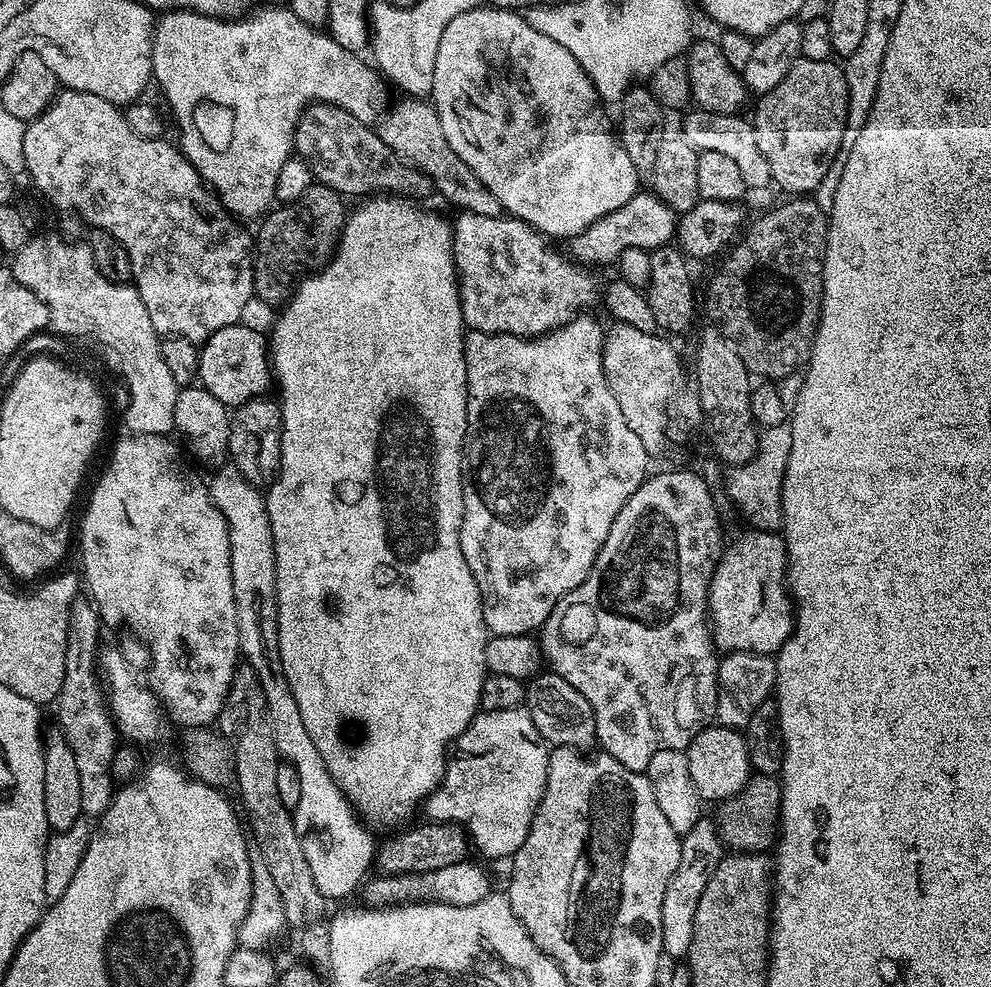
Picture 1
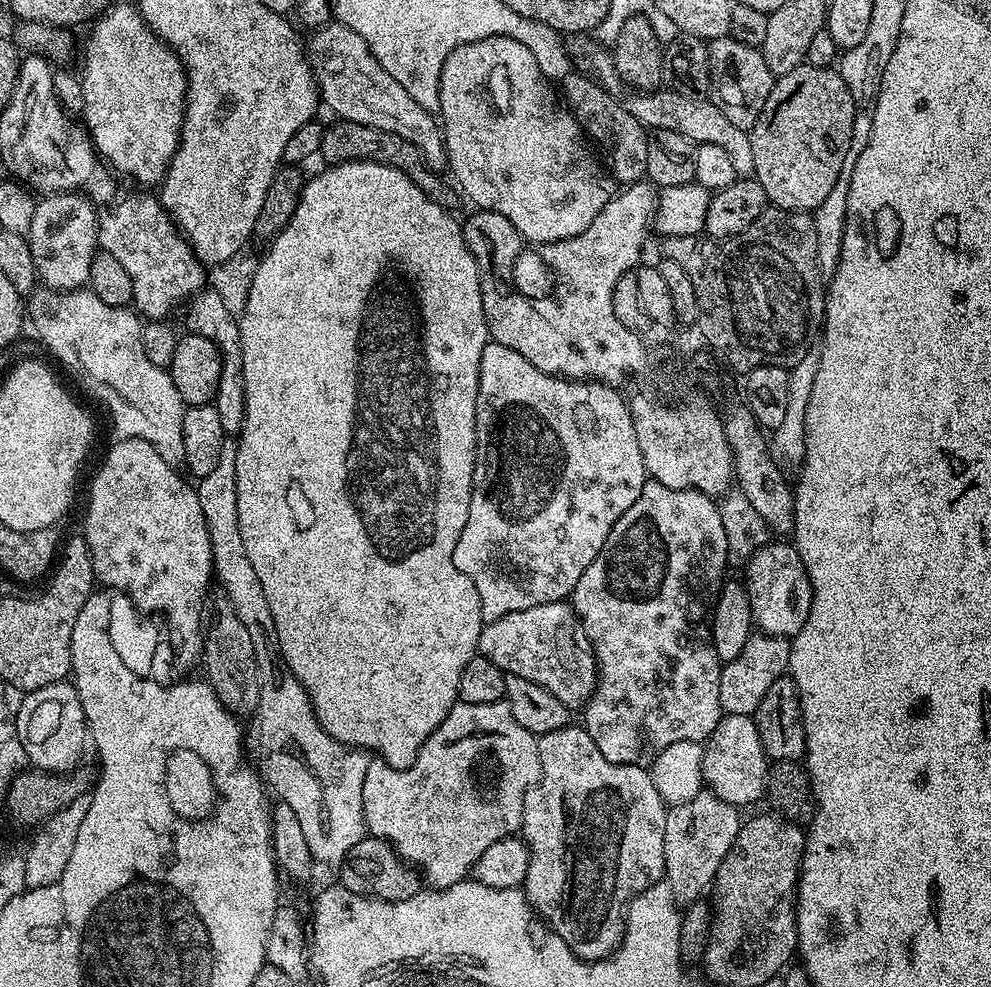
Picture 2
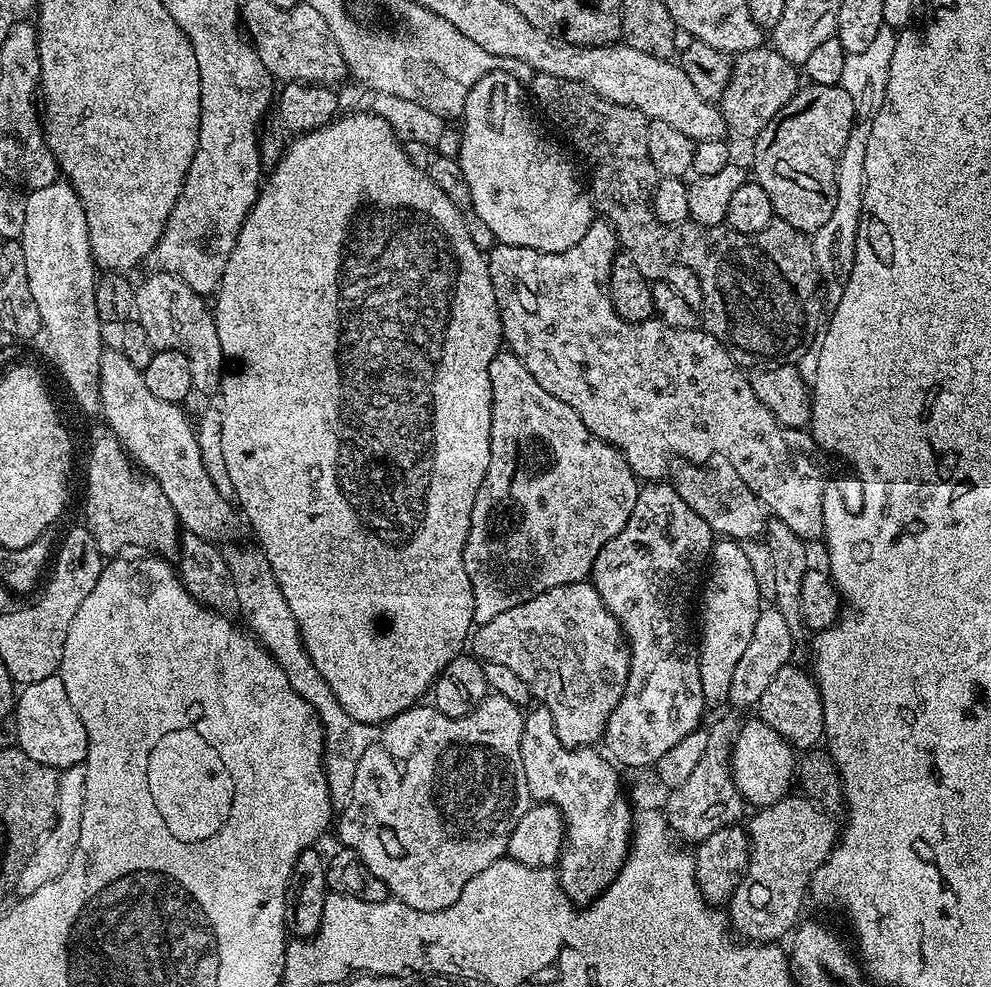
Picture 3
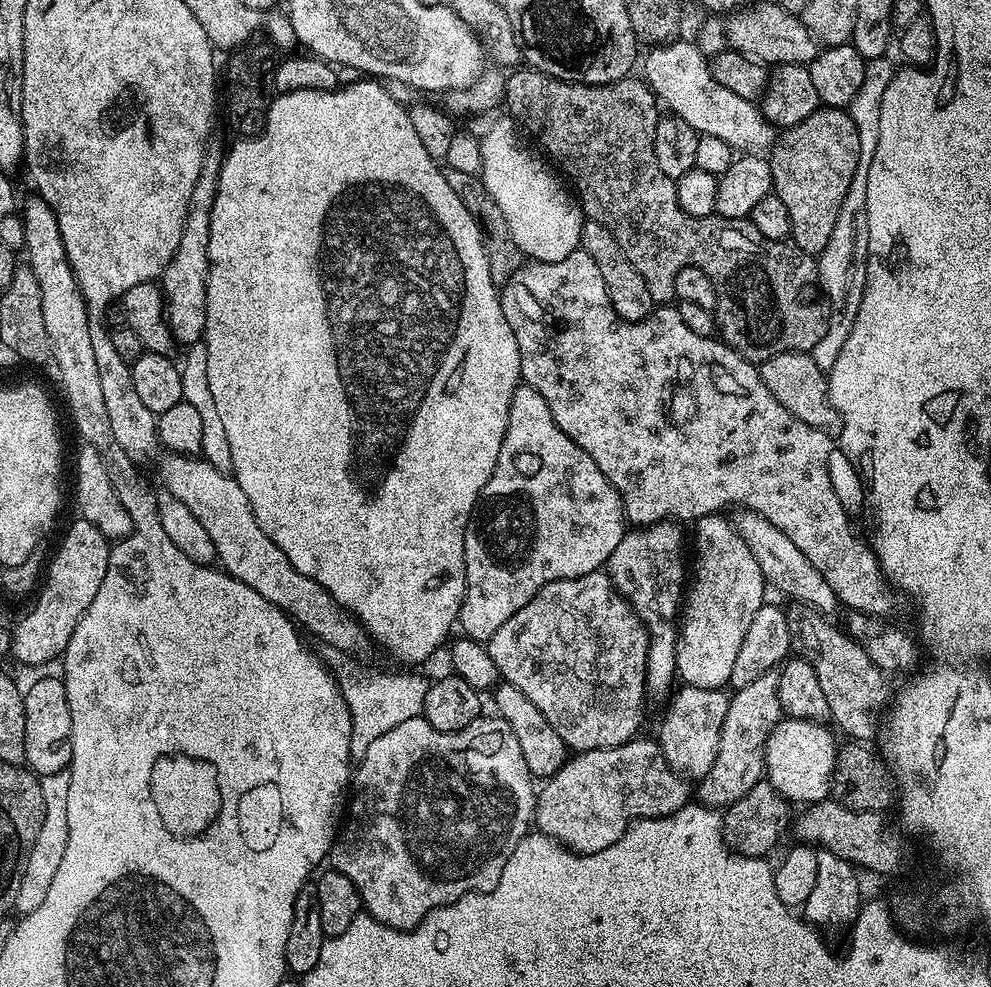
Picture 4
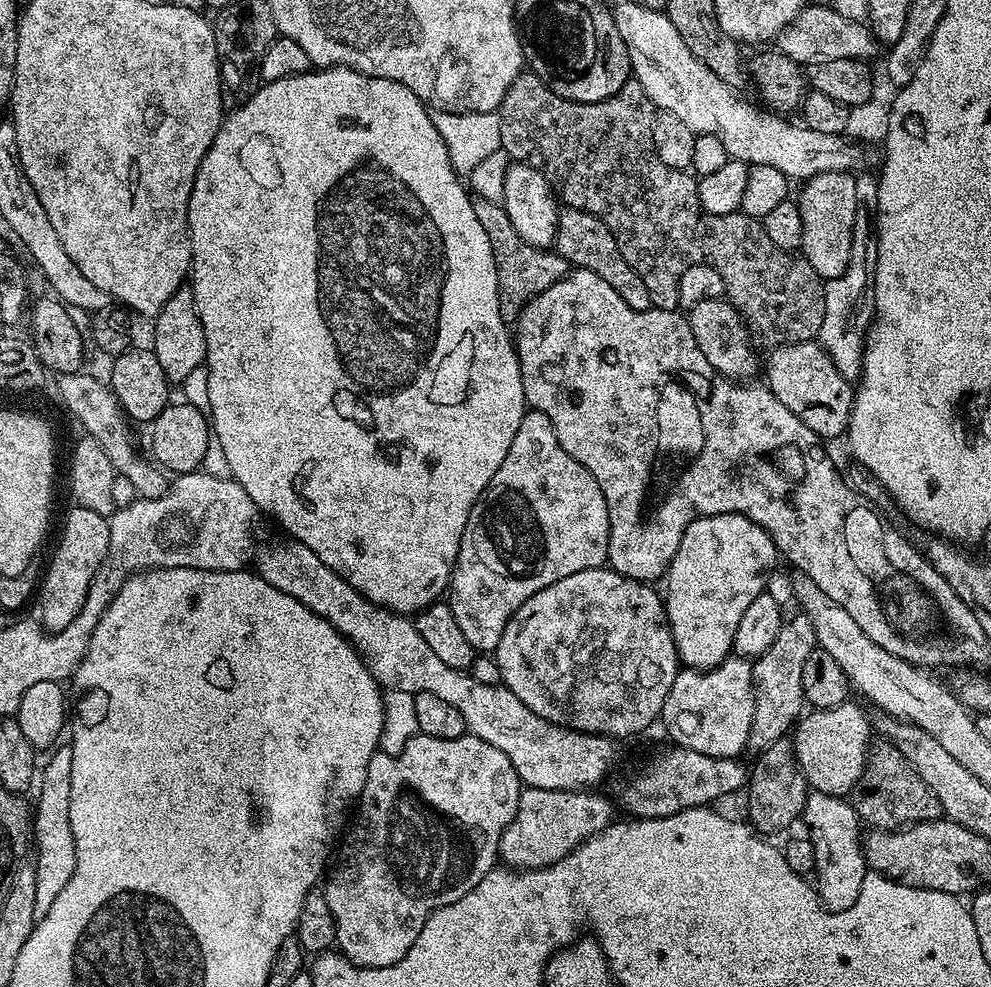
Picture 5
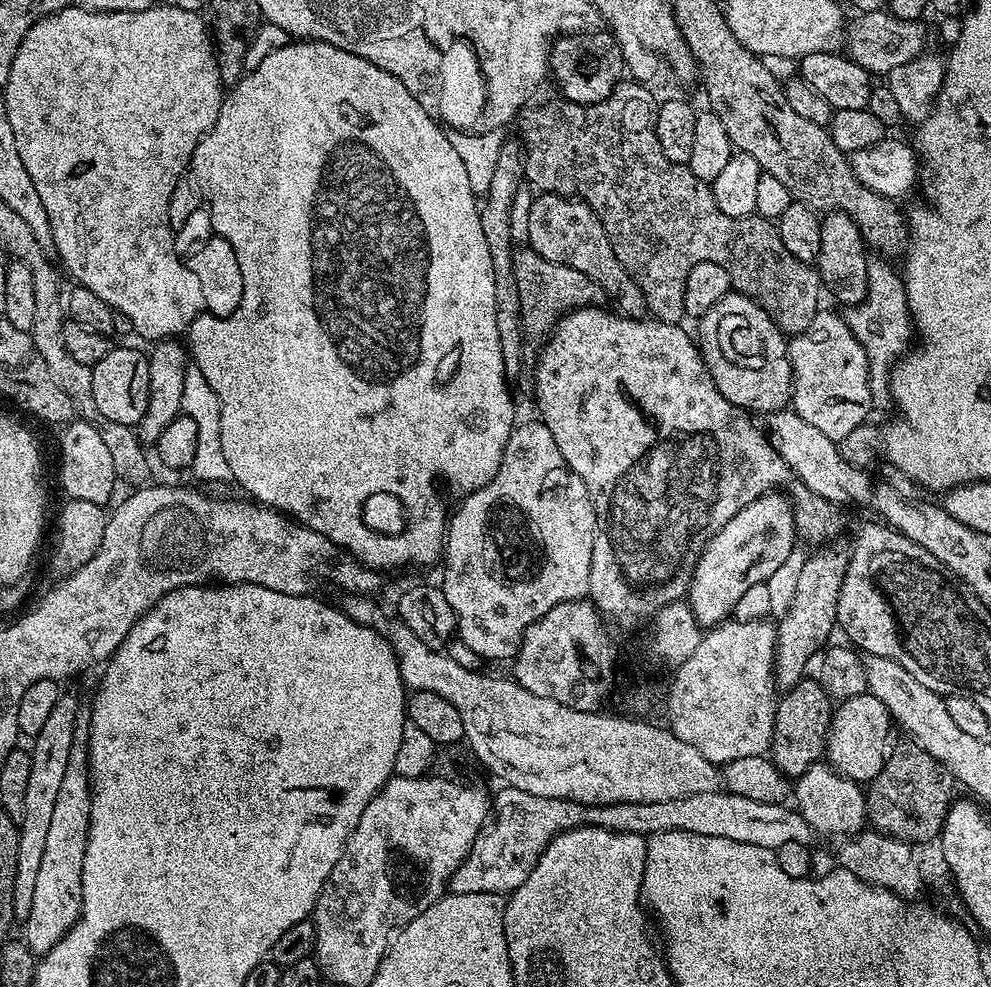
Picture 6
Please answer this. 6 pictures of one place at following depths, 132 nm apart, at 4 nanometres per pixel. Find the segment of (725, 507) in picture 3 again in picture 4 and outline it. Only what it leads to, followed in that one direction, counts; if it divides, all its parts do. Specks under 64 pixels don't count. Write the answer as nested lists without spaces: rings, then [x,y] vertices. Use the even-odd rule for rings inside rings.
[[[749,508],[733,511],[730,519],[736,531],[740,533],[742,542],[750,546],[750,554],[754,554],[758,570],[762,570],[765,581],[771,587],[773,584],[778,591],[793,596],[793,601],[808,604],[818,612],[832,614],[832,611],[838,608],[836,595],[834,590],[830,590],[830,586],[826,586],[826,578],[822,578],[822,574],[818,574],[818,570],[814,570],[810,562],[806,562],[806,554],[802,554],[802,550],[798,550],[798,546],[794,546],[794,542],[790,542],[790,538],[786,538],[786,534],[778,530],[778,526],[774,526],[774,522]]]

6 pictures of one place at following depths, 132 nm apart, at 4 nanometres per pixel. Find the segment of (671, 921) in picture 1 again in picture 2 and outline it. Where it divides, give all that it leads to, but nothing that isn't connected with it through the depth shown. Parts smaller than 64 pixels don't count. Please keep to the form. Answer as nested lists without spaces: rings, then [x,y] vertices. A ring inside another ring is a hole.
[[[707,790],[700,792],[698,798],[690,798],[690,802],[667,809],[663,879],[677,905],[693,904],[711,889],[718,866],[722,866],[722,858],[734,846],[734,838],[742,827],[740,812],[737,805],[722,802],[722,798]]]

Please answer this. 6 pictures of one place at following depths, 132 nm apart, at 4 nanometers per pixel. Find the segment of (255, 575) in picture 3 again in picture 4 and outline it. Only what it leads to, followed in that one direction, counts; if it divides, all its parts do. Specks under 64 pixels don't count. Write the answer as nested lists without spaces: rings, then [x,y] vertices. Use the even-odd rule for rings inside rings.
[[[344,654],[339,657],[340,672],[335,673],[336,685],[350,710],[350,754],[353,761],[366,758],[370,742],[382,738],[382,734],[394,730],[401,722],[410,722],[410,718],[421,715],[426,702],[426,690],[429,677],[424,677],[420,670],[400,670],[404,672],[379,672],[376,668],[367,668],[359,664],[359,659]]]

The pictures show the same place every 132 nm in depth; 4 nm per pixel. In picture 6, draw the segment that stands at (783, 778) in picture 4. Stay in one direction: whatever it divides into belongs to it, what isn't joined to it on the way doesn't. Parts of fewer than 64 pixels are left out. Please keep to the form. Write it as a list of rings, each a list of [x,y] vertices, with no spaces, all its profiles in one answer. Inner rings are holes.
[[[867,691],[849,700],[839,701],[832,713],[832,725],[826,741],[826,760],[845,778],[870,782],[882,770],[890,748],[888,731],[894,728],[886,706]]]

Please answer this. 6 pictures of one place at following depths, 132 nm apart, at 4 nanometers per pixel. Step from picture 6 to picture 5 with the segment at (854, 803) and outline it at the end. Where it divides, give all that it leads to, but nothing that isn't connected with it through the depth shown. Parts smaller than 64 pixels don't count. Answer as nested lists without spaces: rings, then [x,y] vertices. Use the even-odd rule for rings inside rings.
[[[809,791],[802,817],[802,824],[808,827],[807,835],[814,846],[814,887],[820,903],[830,912],[841,912],[854,902],[858,902],[858,894],[862,894],[864,879],[869,872],[865,849],[858,844],[862,821],[856,809],[845,797]]]

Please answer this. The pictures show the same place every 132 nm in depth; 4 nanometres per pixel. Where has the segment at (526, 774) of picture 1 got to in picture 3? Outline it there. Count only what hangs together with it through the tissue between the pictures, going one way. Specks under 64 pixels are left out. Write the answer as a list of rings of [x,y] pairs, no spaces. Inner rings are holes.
[[[489,694],[473,712],[462,718],[450,718],[434,706],[424,707],[411,708],[395,716],[393,720],[387,721],[380,728],[380,737],[370,742],[366,754],[362,754],[362,758],[358,761],[358,771],[354,774],[354,790],[350,790],[350,802],[338,816],[339,843],[343,847],[354,850],[362,858],[362,862],[366,862],[370,874],[374,874],[374,878],[382,878],[382,882],[395,899],[419,912],[437,912],[458,902],[458,894],[462,894],[464,884],[470,882],[474,874],[482,874],[486,866],[502,859],[508,851],[508,836],[514,830],[514,826],[518,826],[518,818],[526,814],[526,810],[532,807],[534,801],[526,786],[526,770],[522,766],[524,712],[521,705],[510,702],[510,698]]]

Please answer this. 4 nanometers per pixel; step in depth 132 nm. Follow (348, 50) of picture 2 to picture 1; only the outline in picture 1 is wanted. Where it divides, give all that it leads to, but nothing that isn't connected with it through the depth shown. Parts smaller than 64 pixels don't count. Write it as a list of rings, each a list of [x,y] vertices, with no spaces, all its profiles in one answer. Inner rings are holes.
[[[402,98],[396,105],[385,111],[375,125],[374,131],[390,146],[390,150],[397,156],[408,161],[419,172],[425,172],[432,179],[433,189],[441,192],[456,210],[473,212],[474,214],[486,214],[487,216],[501,215],[502,209],[498,198],[478,182],[476,175],[450,150],[446,142],[446,134],[442,134],[442,122],[438,118],[435,107],[431,103],[420,98]]]

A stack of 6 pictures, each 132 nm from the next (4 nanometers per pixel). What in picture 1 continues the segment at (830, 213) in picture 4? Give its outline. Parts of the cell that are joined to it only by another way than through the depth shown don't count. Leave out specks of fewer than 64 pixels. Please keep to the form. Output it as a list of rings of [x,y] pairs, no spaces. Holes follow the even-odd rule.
[[[801,56],[792,63],[790,70],[786,70],[786,78],[782,78],[774,90],[755,101],[754,127],[758,150],[762,150],[770,166],[772,184],[788,192],[784,194],[815,193],[822,178],[826,178],[826,170],[830,170],[830,166],[841,155],[842,134],[846,130],[848,117],[848,87],[843,67],[839,63],[832,63],[831,59],[815,60]]]

